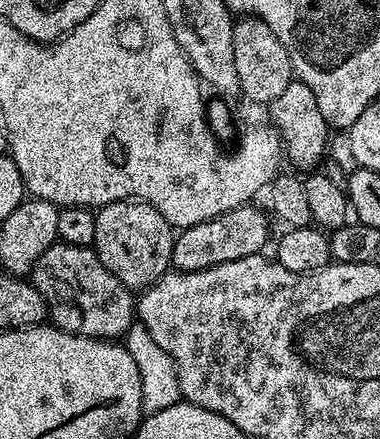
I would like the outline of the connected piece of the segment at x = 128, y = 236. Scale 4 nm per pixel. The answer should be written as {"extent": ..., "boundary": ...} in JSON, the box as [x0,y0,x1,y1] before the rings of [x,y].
{"extent":[94,199,175,291],"boundary":[[[127,199],[108,203],[95,212],[96,239],[94,254],[120,279],[127,290],[145,291],[155,285],[165,273],[171,272],[170,260],[174,257],[175,230],[166,222],[164,215],[152,207],[152,203]]]}

